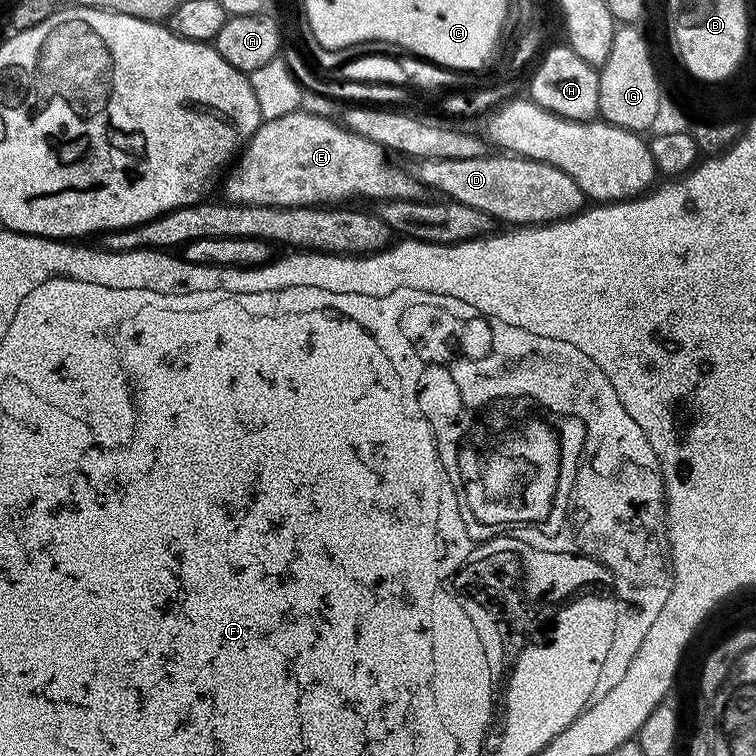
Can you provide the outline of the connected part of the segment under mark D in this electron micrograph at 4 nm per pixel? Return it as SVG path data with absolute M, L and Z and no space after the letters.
M485 154L476 158L446 158L445 160L420 160L414 175L425 189L434 191L448 200L462 202L462 206L474 206L474 210L486 210L493 221L505 220L508 226L535 226L552 224L556 220L568 220L577 212L583 212L586 198L578 190L578 182L570 178L558 166L530 160L515 154Z

